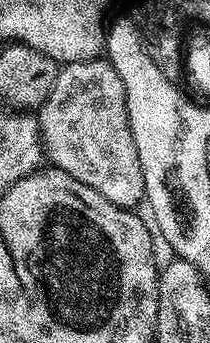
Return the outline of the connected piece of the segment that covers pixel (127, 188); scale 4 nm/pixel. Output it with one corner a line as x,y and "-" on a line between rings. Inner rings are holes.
94,59
62,64
57,71
55,87
51,87
47,99
39,106
39,128
44,156
53,160
54,170
71,175
79,183
99,191
103,199
121,209
136,210
145,201
143,167
131,135
123,79
119,79
119,71
115,71
110,61

